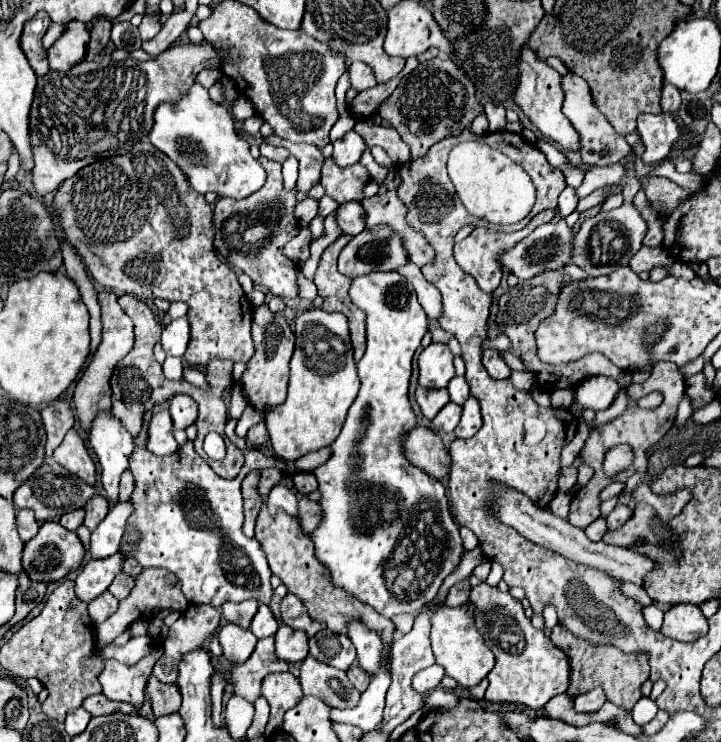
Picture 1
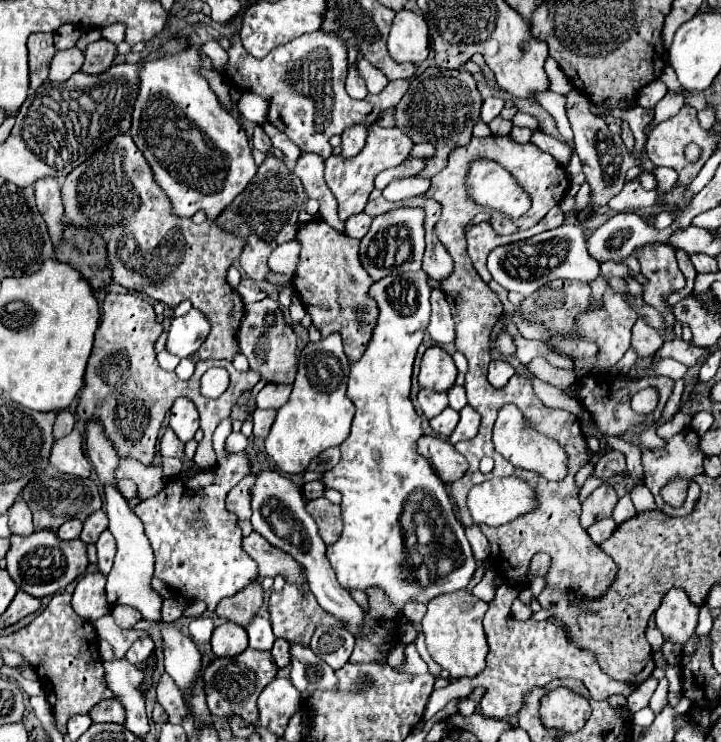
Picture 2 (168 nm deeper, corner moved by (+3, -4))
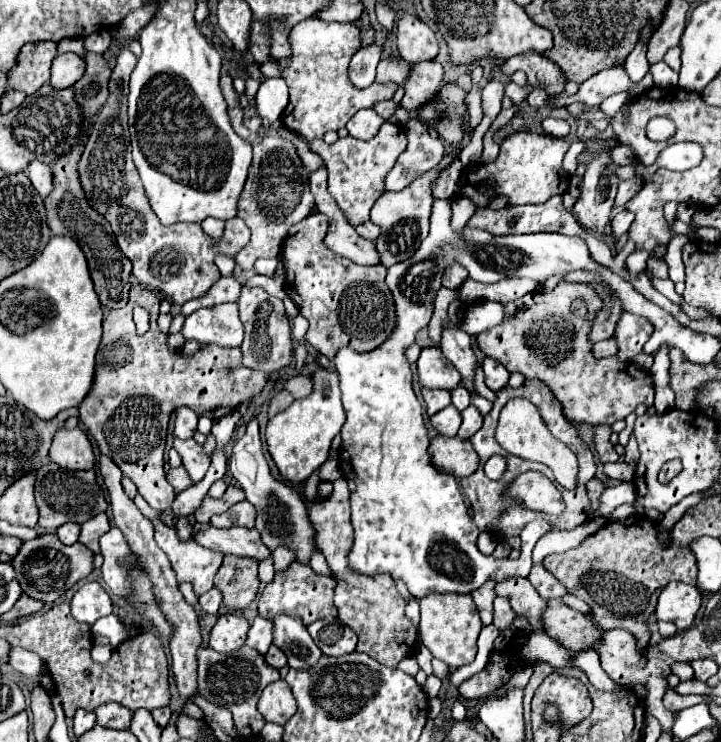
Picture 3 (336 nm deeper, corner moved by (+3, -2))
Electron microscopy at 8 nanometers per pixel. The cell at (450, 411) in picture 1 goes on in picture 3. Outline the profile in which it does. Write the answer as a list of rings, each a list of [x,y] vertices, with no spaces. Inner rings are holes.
[[[449,405],[447,409],[443,409],[431,417],[431,425],[441,435],[453,437],[453,435],[457,435],[459,425],[461,425],[461,413],[457,409],[453,409],[453,405]]]

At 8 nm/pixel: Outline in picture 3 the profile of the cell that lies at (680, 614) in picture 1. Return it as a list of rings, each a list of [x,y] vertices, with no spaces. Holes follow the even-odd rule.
[[[673,581],[661,591],[655,615],[659,621],[671,621],[677,625],[679,631],[683,631],[693,625],[699,607],[701,607],[699,591],[693,589],[693,585]]]

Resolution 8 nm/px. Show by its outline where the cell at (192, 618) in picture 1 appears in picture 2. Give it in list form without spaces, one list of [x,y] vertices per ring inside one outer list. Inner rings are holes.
[[[161,673],[157,689],[155,689],[157,691],[157,701],[167,711],[171,723],[181,723],[181,719],[185,717],[185,707],[183,707],[181,691],[179,689],[171,689],[171,687],[175,687],[173,679],[167,673]]]

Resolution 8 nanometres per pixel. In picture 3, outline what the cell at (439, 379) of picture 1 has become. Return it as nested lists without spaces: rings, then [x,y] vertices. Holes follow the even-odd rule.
[[[423,347],[417,359],[417,369],[423,387],[451,391],[461,383],[461,375],[449,365],[449,361],[445,361],[439,347]]]

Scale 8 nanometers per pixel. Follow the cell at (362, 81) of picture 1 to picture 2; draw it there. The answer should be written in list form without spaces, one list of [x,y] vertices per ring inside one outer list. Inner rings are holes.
[[[359,59],[357,71],[359,71],[359,77],[365,79],[369,93],[379,93],[379,91],[389,83],[389,79],[387,79],[385,75],[381,75],[379,69],[371,67],[371,65],[367,63],[367,59]]]

